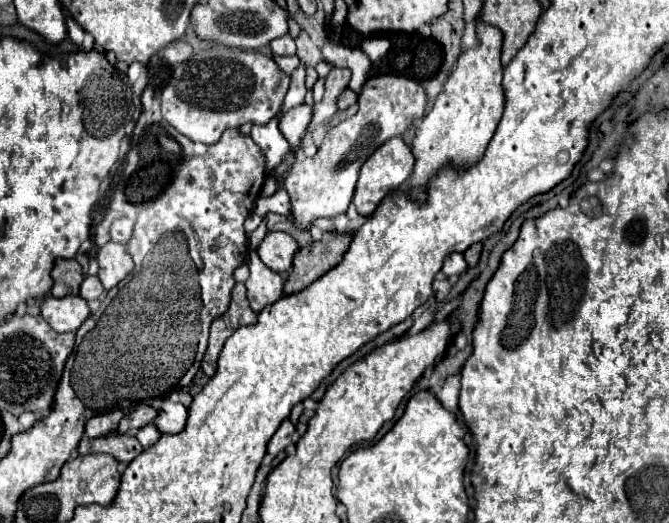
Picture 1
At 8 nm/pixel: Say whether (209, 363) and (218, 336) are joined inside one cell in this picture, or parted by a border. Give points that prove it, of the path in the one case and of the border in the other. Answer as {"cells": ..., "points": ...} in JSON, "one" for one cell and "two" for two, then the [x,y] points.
{"cells":"one","points":[[214,350]]}

